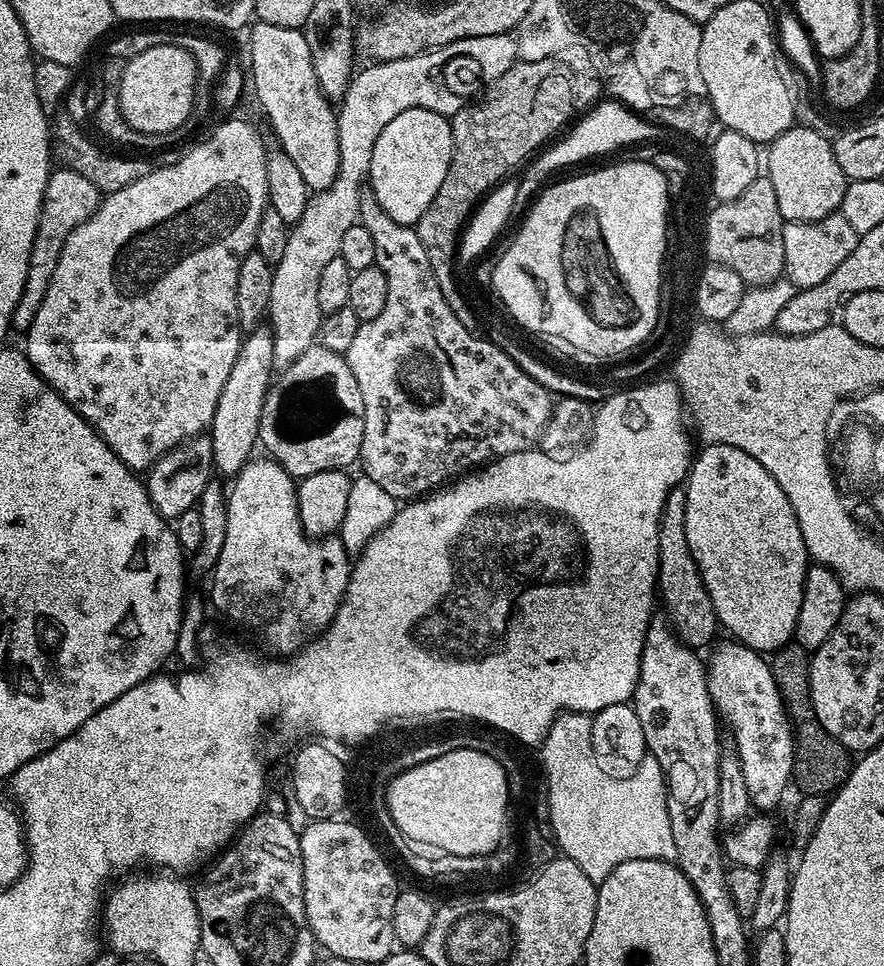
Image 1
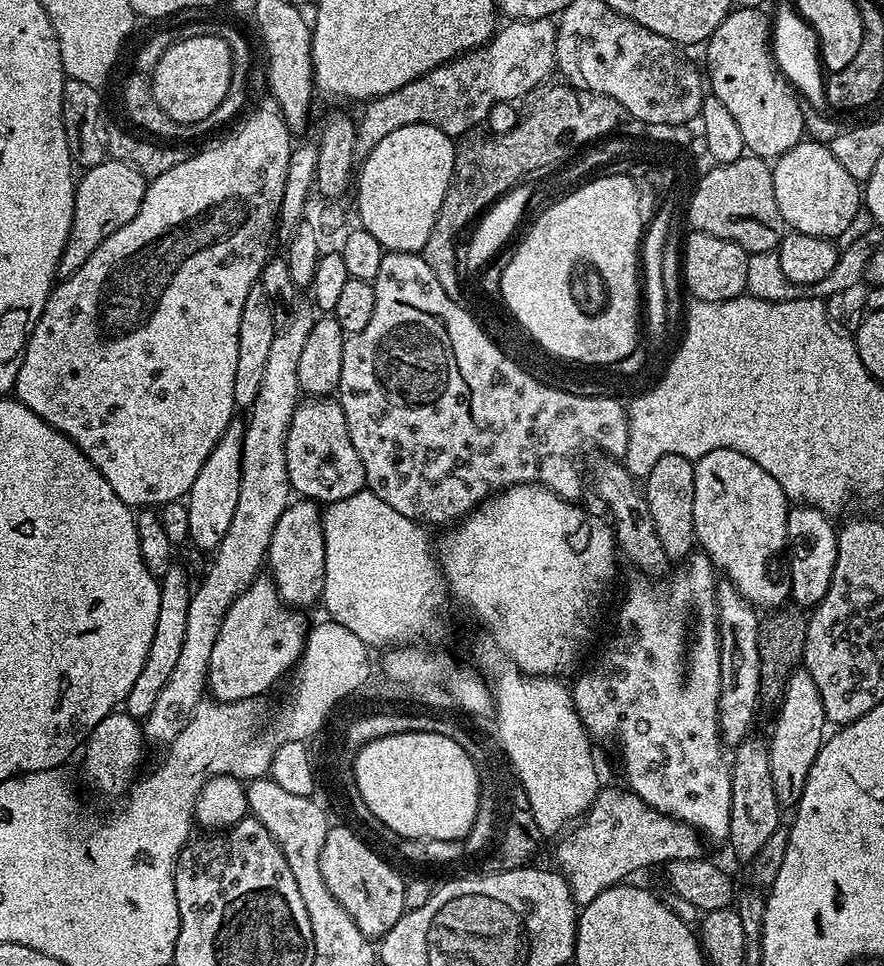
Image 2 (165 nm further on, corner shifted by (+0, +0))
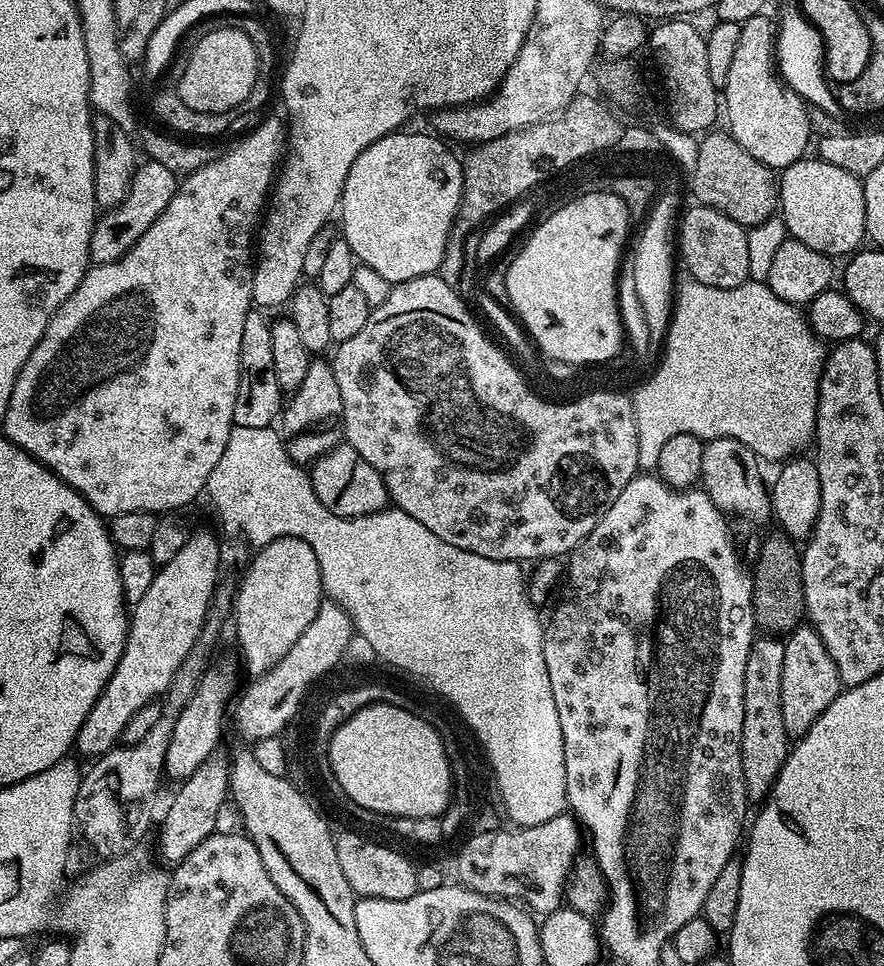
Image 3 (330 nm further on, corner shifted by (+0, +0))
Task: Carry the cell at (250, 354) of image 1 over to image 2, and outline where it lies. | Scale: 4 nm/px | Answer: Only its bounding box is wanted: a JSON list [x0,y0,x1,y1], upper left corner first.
[186,418,244,550]

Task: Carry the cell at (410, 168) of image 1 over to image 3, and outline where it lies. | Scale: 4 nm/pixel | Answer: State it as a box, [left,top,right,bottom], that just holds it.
[338,131,464,284]

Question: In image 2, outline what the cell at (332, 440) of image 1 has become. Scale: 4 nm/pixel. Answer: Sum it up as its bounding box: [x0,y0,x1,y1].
[286,398,365,506]

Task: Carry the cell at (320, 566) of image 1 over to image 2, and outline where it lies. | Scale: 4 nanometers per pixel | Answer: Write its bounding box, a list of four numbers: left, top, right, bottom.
[207,578,309,704]

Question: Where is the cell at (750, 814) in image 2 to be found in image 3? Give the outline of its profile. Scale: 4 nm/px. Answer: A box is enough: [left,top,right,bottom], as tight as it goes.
[742,634,790,802]

